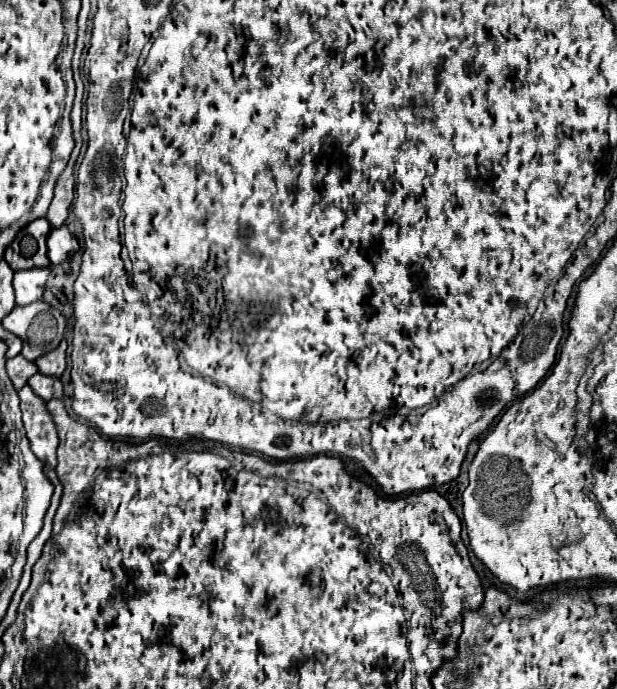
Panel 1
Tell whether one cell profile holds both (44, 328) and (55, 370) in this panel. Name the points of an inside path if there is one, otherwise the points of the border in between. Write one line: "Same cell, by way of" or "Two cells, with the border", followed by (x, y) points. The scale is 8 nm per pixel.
Two cells, with the border (35, 361), (40, 356), (43, 356), (45, 353), (51, 352), (53, 349), (56, 349), (60, 345), (60, 342), (64, 339)

